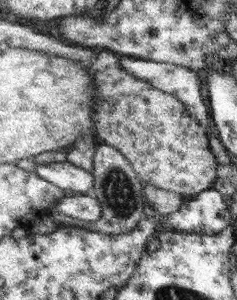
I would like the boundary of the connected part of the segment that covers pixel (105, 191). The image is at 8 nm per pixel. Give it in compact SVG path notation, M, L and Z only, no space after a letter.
M99 142L94 155L95 188L88 194L97 198L102 205L102 218L92 224L80 224L102 234L126 234L132 232L138 223L150 212L144 194L144 184L138 177L133 164L116 148Z

